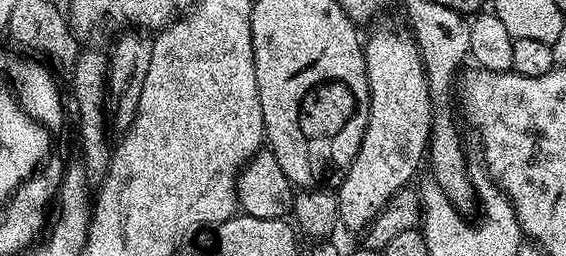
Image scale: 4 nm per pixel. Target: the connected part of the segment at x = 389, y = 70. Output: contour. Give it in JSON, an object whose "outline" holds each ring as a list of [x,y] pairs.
{"outline":[[[381,28],[367,36],[363,47],[369,83],[369,125],[359,154],[355,154],[336,189],[340,223],[358,230],[368,228],[389,199],[412,181],[409,179],[426,159],[432,133],[432,102],[417,41],[408,31]]]}

